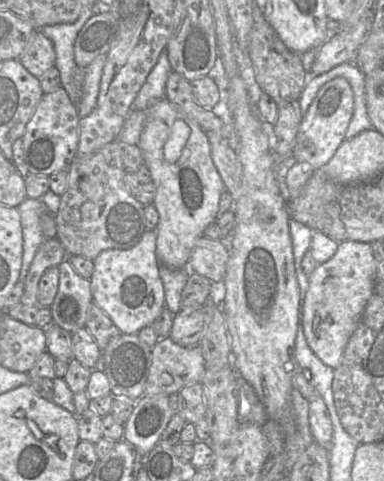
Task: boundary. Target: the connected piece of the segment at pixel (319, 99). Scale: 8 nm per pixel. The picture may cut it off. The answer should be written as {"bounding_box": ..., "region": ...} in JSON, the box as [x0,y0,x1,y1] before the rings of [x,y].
{"bounding_box":[293,77,354,169],"region":[[[343,77],[326,82],[317,92],[307,112],[303,114],[293,149],[293,159],[308,164],[312,169],[324,166],[345,139],[353,109],[354,96],[349,82]]]}

